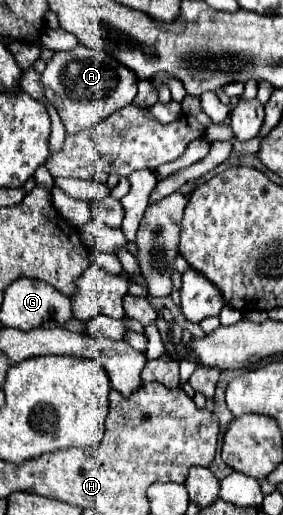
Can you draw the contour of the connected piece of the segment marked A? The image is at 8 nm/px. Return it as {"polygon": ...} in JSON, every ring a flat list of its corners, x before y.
{"polygon":[[84,44,68,52,56,52,46,64,42,84,46,88,46,98,58,110,68,134,78,134,86,128,92,128,112,112,130,106,138,94,138,78,130,68,124,68,106,52,92,50]]}

